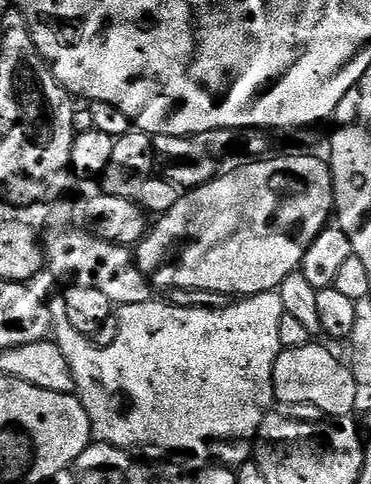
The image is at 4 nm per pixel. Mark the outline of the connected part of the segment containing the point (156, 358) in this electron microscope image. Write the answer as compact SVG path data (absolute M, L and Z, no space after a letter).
M278 291L262 292L256 296L245 296L236 299L224 309L183 309L181 306L171 305L158 298L141 302L137 306L122 306L118 309L117 338L109 342L109 346L99 348L88 337L83 336L65 318L65 302L62 295L50 297L51 336L55 345L65 354L65 362L69 362L69 370L73 374L75 383L74 395L78 396L81 406L85 406L85 414L89 414L92 437L100 444L112 444L115 448L139 450L135 448L168 448L171 452L188 452L191 456L200 456L203 462L214 462L219 466L238 466L248 463L253 456L253 441L259 435L259 427L263 419L272 411L276 403L273 390L273 366L277 362L281 346L281 318L285 315L283 303Z

